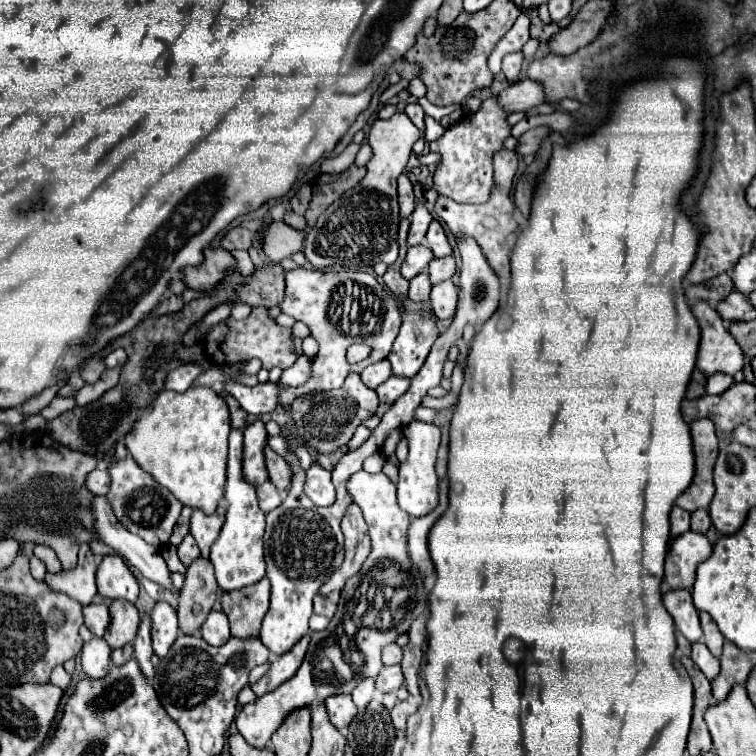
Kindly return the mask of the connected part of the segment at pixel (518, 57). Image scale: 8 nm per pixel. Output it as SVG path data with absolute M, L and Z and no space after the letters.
M511 53L503 59L503 73L509 83L517 83L521 77L521 67L523 67L523 55L521 53Z

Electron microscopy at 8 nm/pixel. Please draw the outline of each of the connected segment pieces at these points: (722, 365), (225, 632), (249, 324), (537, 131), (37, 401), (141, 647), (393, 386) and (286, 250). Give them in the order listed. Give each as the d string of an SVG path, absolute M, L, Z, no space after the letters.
M705 301L693 303L691 311L701 327L701 343L695 367L705 375L713 375L717 371L735 375L739 369L743 369L741 347L731 337L717 311Z
M211 611L209 617L205 619L205 623L201 625L201 633L203 633L203 639L209 645L223 645L223 643L227 643L227 639L231 637L227 617L221 611Z
M257 307L251 311L251 315L245 321L235 321L233 317L227 317L225 321L213 325L207 335L203 337L203 347L207 351L207 357L217 363L217 365L233 365L239 361L249 361L253 357L261 359L263 369L273 369L281 367L287 369L298 358L295 355L295 345L293 345L293 333L289 327L279 327L273 317L269 317L265 307Z
M543 125L543 127L535 127L535 129L527 131L527 133L523 133L521 139L519 139L517 153L521 153L521 155L535 155L535 153L539 151L543 139L545 139L549 133L551 133L551 129L545 127L545 125Z
M61 386L48 387L38 396L25 402L22 407L25 419L31 415L38 414L41 409L49 405L53 398L57 395L60 388Z
M149 617L141 619L139 633L137 633L133 647L135 647L135 659L139 661L139 667L145 679L153 679L153 665L151 665L153 649L151 649L151 619Z
M391 375L385 383L377 387L377 395L381 403L395 403L409 389L409 381L405 377Z
M273 221L263 235L263 253L273 263L279 263L285 257L291 257L295 251L303 247L303 231L291 229L283 221Z

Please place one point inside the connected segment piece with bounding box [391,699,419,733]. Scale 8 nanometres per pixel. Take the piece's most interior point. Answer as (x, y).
(403, 710)

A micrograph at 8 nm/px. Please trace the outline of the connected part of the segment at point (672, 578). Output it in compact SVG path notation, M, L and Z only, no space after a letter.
M687 531L679 535L667 553L665 559L665 581L673 589L691 589L695 583L697 565L707 559L713 551L713 545L703 533Z

